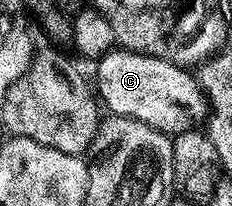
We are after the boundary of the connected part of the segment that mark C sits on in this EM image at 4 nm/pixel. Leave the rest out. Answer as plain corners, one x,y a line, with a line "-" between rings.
116,47
98,58
96,65
99,66
95,69
93,85
98,100
108,114
137,119
159,133
168,135
194,130
202,115
204,118
202,90
199,89
198,82
187,75
186,68
122,47

